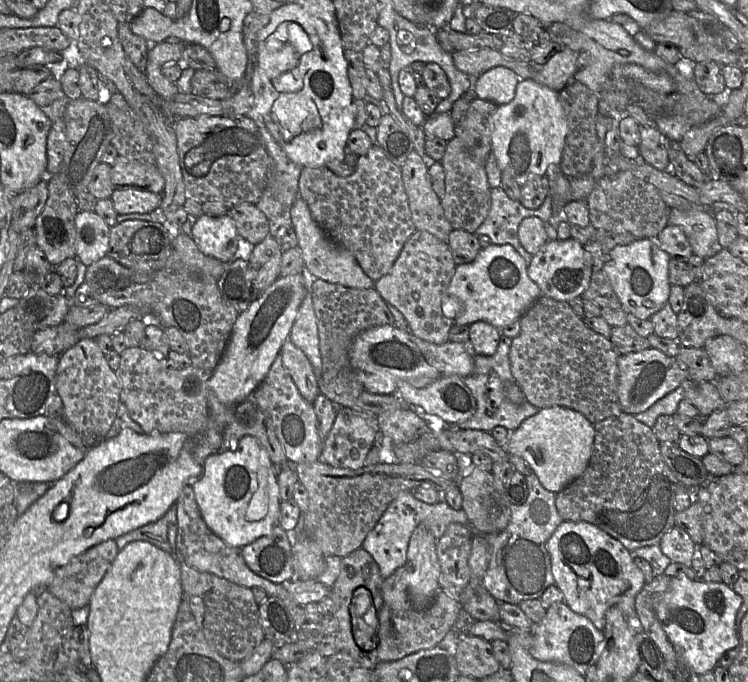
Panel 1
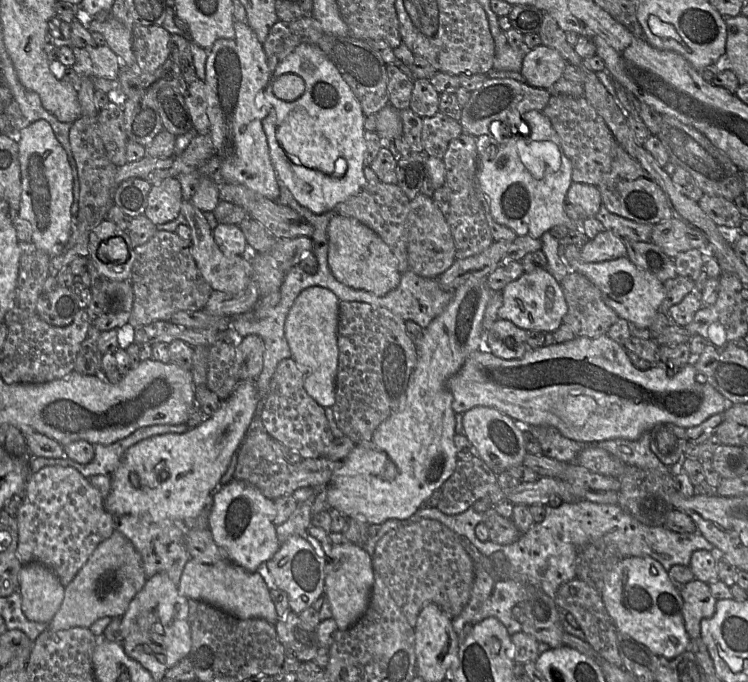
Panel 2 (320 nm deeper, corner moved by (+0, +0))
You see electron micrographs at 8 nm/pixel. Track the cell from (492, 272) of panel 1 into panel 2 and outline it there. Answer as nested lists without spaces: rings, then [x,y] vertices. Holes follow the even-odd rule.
[[[547,270],[524,272],[518,279],[507,284],[501,295],[503,300],[497,312],[498,318],[509,320],[526,331],[554,332],[562,324],[568,309],[560,283]]]

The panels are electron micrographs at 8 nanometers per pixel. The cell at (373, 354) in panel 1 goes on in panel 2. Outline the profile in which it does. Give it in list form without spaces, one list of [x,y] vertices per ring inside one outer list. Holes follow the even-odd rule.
[[[608,334],[530,350],[518,359],[495,356],[483,345],[473,352],[459,371],[448,379],[446,387],[452,394],[456,414],[477,407],[495,408],[522,426],[550,426],[563,436],[585,444],[611,439],[637,440],[659,423],[671,423],[684,429],[697,426],[710,416],[724,413],[732,404],[708,383],[697,381],[698,373],[692,363],[677,372],[654,365],[649,370],[636,368],[621,345]]]

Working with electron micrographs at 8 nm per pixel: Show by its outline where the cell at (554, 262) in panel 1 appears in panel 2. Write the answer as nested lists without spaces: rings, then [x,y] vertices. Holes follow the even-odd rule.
[[[603,231],[580,249],[580,255],[584,262],[599,263],[626,257],[627,250],[622,237]]]

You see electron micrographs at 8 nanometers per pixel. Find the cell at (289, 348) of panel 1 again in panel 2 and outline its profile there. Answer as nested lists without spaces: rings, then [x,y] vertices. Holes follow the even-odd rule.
[[[190,200],[182,201],[181,215],[191,230],[191,253],[205,281],[213,290],[237,294],[244,291],[253,277],[253,266],[247,255],[232,255],[221,250],[216,243],[213,230],[207,221],[204,212],[194,206]]]

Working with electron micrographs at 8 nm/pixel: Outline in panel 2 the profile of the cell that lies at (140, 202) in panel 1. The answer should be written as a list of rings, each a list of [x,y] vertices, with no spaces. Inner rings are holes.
[[[164,179],[152,186],[144,215],[155,225],[173,221],[180,215],[182,201],[179,179]]]

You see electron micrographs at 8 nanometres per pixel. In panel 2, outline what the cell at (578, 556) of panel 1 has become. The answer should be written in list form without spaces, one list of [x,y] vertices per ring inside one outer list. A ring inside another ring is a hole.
[[[649,556],[621,559],[605,576],[600,595],[617,630],[647,646],[659,657],[672,659],[690,650],[683,619],[680,587],[669,578],[667,570]]]

